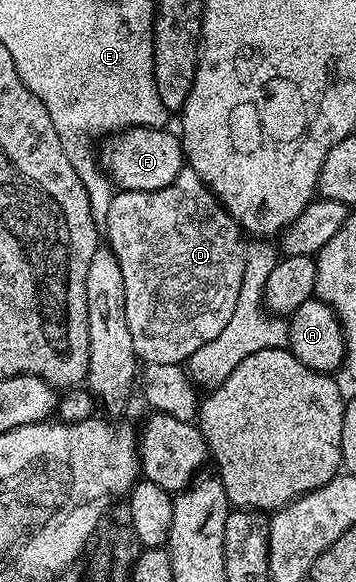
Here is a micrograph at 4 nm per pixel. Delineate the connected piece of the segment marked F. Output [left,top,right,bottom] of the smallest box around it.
[98,125,186,191]

